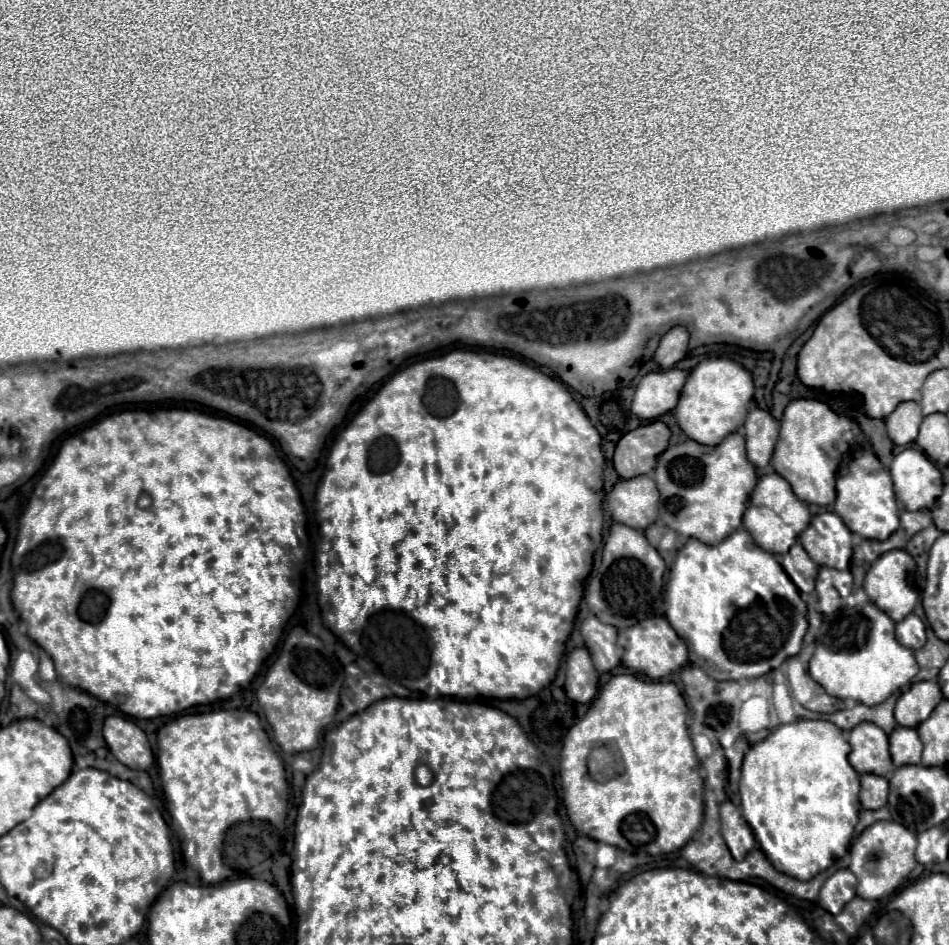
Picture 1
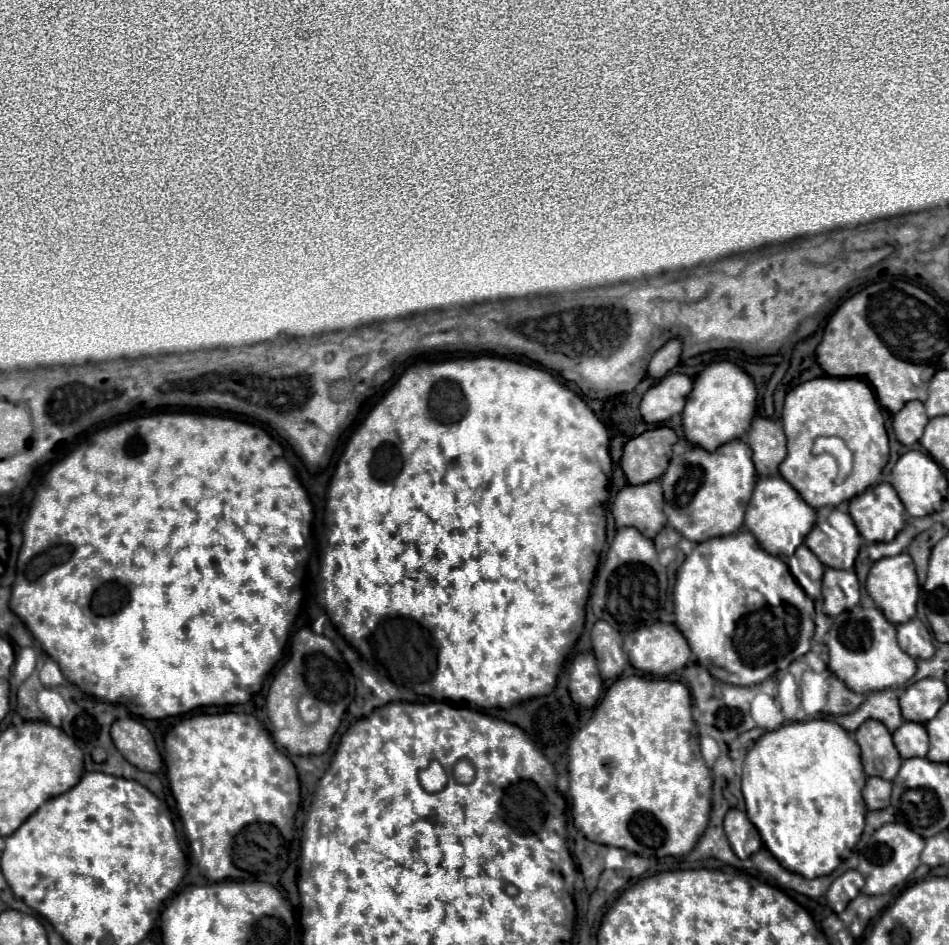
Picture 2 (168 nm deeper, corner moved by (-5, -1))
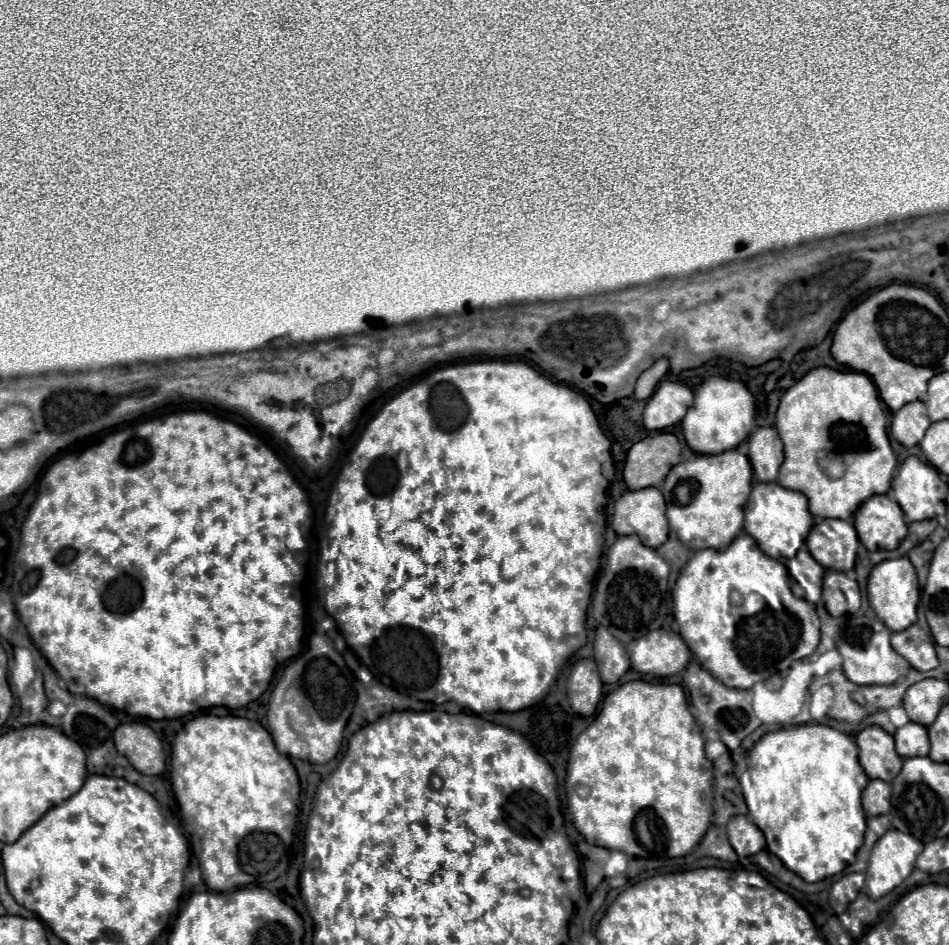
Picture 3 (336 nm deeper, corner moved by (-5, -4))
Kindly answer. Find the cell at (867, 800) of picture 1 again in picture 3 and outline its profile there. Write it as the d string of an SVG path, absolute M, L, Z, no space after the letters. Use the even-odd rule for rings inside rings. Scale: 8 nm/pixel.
M870 781L864 789L862 805L868 817L884 815L890 811L890 783L886 781Z

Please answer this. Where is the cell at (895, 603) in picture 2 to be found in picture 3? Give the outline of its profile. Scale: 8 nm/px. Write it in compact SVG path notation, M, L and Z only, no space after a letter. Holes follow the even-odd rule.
M908 557L882 561L872 569L868 577L868 601L876 611L878 619L884 621L884 625L888 625L890 631L904 631L906 627L916 623L918 599L920 599L920 587L918 587L916 571Z

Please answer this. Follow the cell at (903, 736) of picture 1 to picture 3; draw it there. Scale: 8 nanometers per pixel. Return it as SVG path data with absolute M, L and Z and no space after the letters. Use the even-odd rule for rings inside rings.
M908 723L894 733L896 741L896 753L900 757L916 757L916 755L928 755L928 731L924 725Z

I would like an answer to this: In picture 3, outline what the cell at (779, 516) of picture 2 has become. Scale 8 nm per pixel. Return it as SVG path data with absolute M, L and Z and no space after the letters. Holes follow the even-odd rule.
M754 483L750 499L744 507L744 517L746 533L752 535L760 549L764 549L764 553L774 559L792 559L804 545L814 523L808 511L808 499L802 493L784 489L778 483Z

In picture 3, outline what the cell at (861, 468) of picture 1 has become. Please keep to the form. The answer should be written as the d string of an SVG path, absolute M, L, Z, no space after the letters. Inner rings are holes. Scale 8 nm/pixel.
M876 495L870 497L854 515L854 527L858 531L858 539L860 543L868 549L868 551L878 551L878 549L896 549L908 531L904 513L900 509L900 505L896 501L890 501L886 495Z

